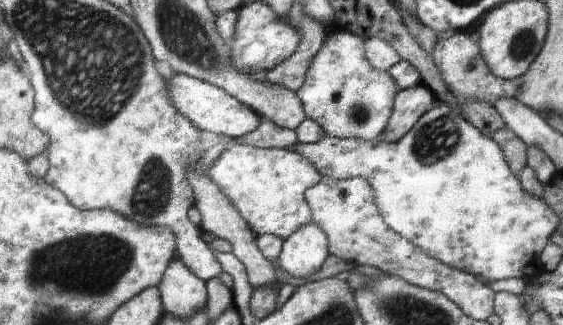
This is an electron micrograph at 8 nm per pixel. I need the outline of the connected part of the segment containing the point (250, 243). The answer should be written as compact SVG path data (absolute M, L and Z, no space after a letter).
M200 162L194 164L194 169L187 169L187 180L196 191L196 207L202 216L200 224L203 231L211 232L215 236L230 242L232 253L244 263L245 270L252 287L259 285L272 285L275 282L275 270L264 254L261 254L257 244L257 236L250 229L248 222L236 211L234 204L226 197L226 194L218 189L212 178L209 176L208 170L201 169Z

